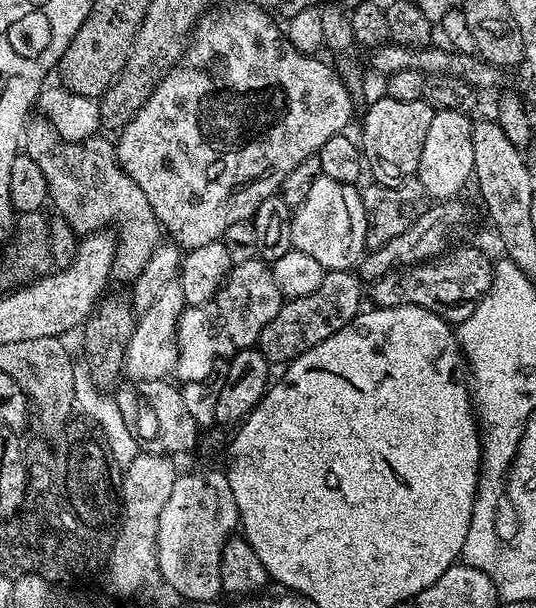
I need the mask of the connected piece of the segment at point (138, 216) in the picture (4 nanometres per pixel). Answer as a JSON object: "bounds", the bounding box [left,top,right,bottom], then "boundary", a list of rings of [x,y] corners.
{"bounds":[24,117,164,284],"boundary":[[[34,117],[26,124],[24,153],[40,165],[44,181],[48,183],[52,207],[54,203],[53,210],[68,221],[75,233],[102,233],[113,223],[118,226],[112,275],[115,280],[129,284],[138,278],[154,250],[160,246],[164,228],[156,213],[152,213],[152,205],[148,205],[148,197],[144,197],[144,189],[140,189],[140,185],[136,185],[136,181],[132,181],[119,167],[115,144],[102,138],[106,137],[68,143],[45,118]]]}

